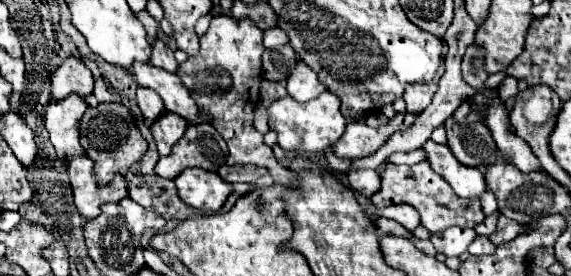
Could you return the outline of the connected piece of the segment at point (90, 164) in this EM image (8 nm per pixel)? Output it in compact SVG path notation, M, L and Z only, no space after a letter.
M86 154L74 156L68 164L68 176L70 176L72 192L74 192L74 204L86 220L96 218L100 212L100 206L104 202L118 202L128 196L126 182L120 174L110 184L98 186L98 182L94 180L92 168L94 168L94 160L90 160Z

